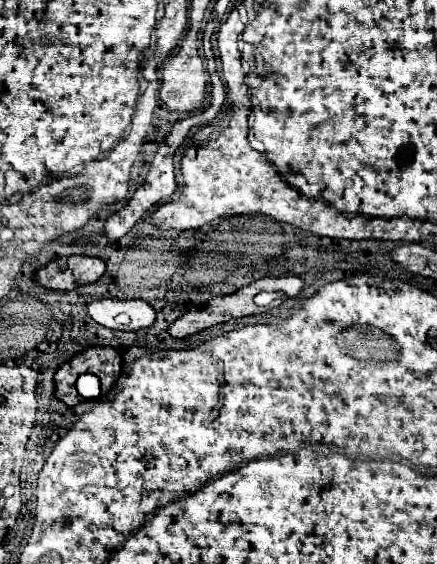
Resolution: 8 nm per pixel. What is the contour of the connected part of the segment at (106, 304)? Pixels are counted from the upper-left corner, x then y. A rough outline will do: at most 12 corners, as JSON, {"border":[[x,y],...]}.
{"border":[[98,300],[88,314],[114,330],[156,322],[154,308],[136,300]]}

